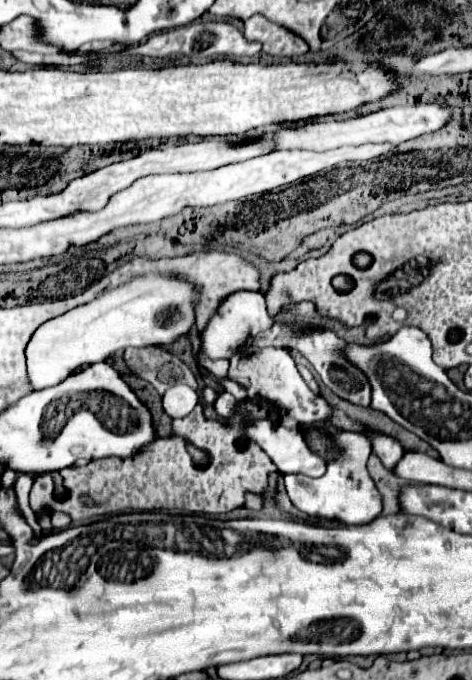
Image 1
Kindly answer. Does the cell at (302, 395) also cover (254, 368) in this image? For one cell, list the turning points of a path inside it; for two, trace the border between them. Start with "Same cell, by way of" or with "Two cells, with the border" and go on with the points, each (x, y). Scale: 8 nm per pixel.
Same cell, by way of (289, 379), (268, 367)

